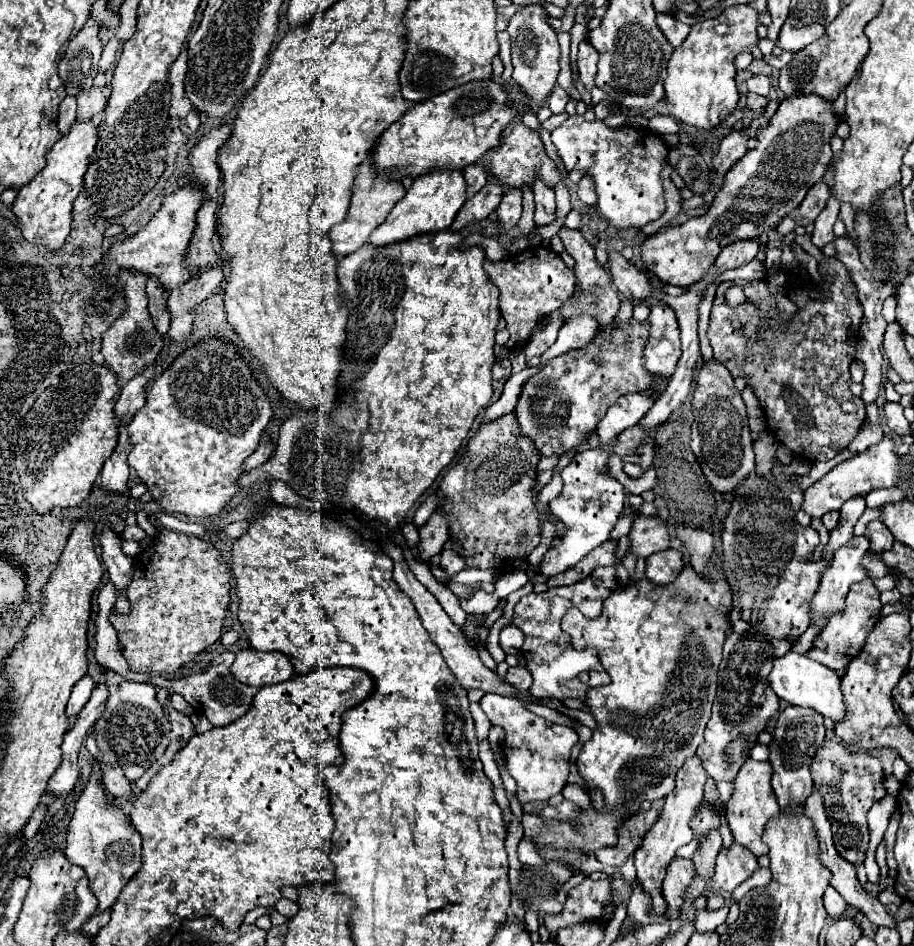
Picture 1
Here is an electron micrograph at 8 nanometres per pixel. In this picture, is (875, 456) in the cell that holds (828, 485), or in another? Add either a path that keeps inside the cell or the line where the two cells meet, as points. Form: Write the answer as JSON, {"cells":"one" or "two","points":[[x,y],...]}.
{"cells":"one","points":[[827,483]]}

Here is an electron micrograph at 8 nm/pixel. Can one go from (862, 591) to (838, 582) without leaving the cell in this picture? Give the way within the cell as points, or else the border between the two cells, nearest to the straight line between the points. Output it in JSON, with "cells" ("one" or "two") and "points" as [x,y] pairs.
{"cells":"two","points":[[826,622],[831,619],[831,616],[839,615],[845,609],[845,598],[851,584],[856,584],[863,580],[863,578],[868,577]]}

